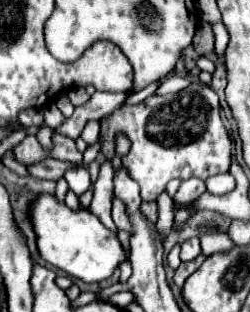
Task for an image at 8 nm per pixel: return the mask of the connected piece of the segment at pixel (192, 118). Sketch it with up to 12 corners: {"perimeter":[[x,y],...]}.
{"perimeter":[[193,83],[101,119],[143,201],[171,179],[227,173],[217,93]]}

